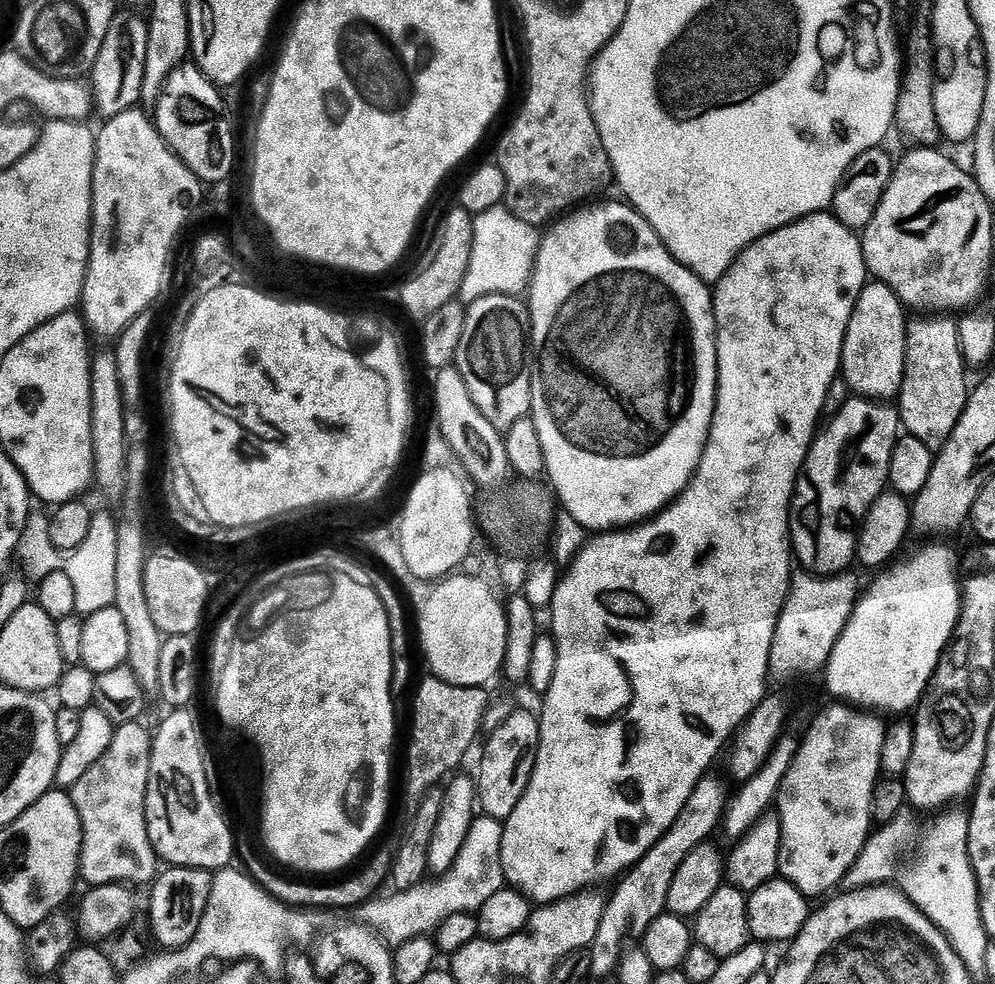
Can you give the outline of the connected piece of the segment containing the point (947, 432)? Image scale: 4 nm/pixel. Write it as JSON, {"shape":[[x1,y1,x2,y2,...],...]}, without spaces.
{"shape":[[924,314,921,320,913,319,908,325,908,349,906,350,906,366,904,367,904,381,900,387,900,395,898,397,898,411,900,414,900,422,903,431,907,435,918,438,918,442,922,442,922,446,926,446,934,454,939,453,940,449,946,446,946,442,952,438,954,430,958,426,958,422,964,413,964,407,968,405,968,397,970,395,970,384,968,388,968,380,964,377,966,373,966,365,964,362,964,355,962,354,962,346,960,345,960,326,954,319,951,320,951,315,948,314]]}

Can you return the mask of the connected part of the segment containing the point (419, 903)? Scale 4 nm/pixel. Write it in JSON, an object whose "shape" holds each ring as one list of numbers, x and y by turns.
{"shape":[[483,814,477,815,466,834,466,842,462,842,462,850,458,850,451,861,452,869,441,880,433,884,417,884,405,892,396,892,389,900,382,901,380,908,369,907,367,919,383,937,385,945,399,946,427,937,435,933,446,918,459,912,475,913,487,900,494,898,494,894,498,894,506,884,500,857,503,833,504,825,501,821]]}

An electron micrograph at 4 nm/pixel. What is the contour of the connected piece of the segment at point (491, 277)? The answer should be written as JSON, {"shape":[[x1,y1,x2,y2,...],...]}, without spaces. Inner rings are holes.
{"shape":[[499,206,477,215,472,221,474,226,474,246,470,250,470,266,460,287,459,303,467,306,483,296,502,294,519,297,529,291,532,283,532,269,536,266,536,251,540,249,541,233,522,218,518,218,507,206]]}

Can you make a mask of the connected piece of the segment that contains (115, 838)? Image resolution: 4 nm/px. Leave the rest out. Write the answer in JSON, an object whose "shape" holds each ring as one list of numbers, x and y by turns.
{"shape":[[140,722,119,725,106,754,70,789,84,831,79,875,88,886,125,882,132,886,148,886,158,875,158,857,148,837,144,813,153,733,142,725]]}

